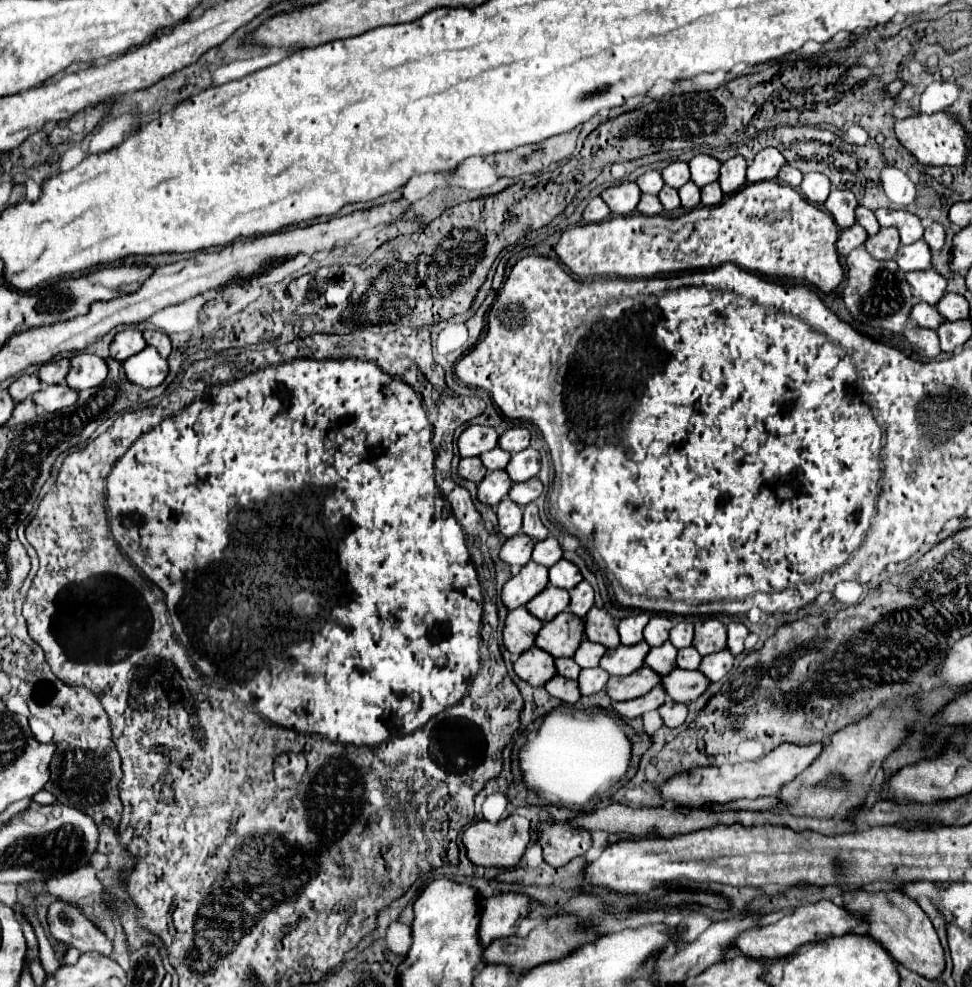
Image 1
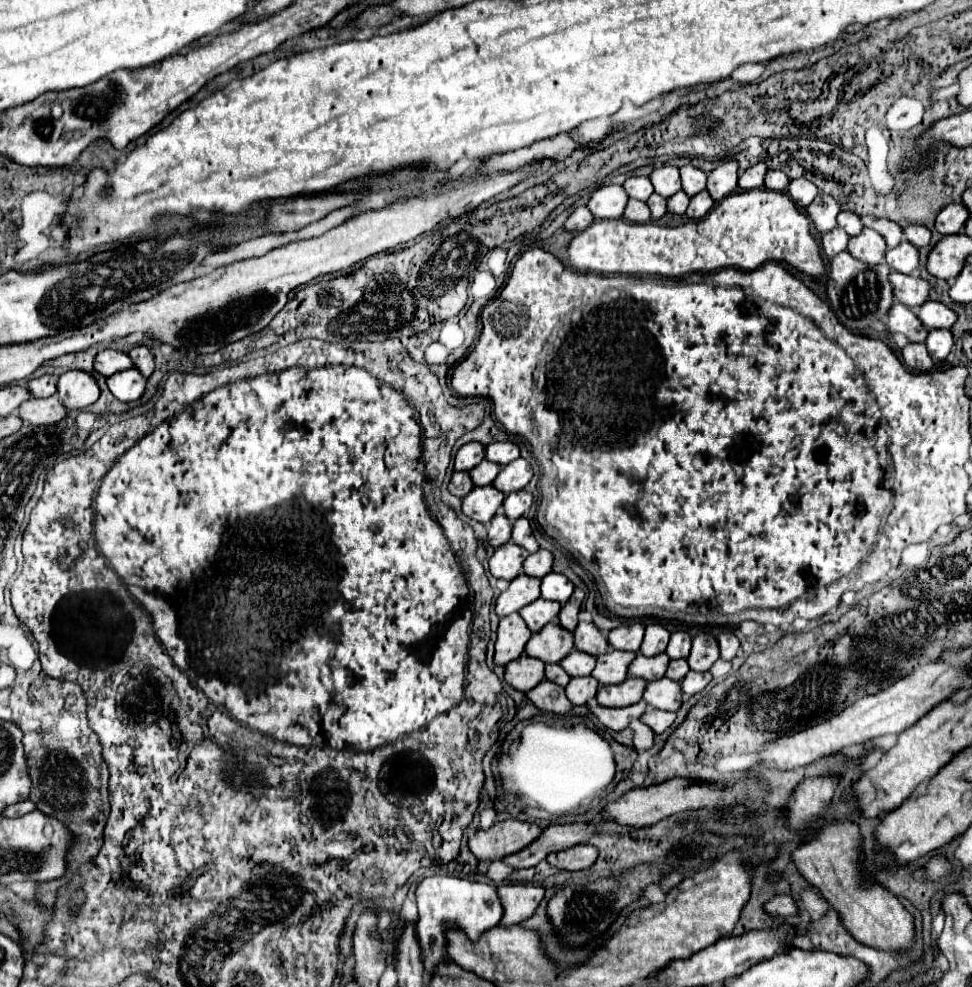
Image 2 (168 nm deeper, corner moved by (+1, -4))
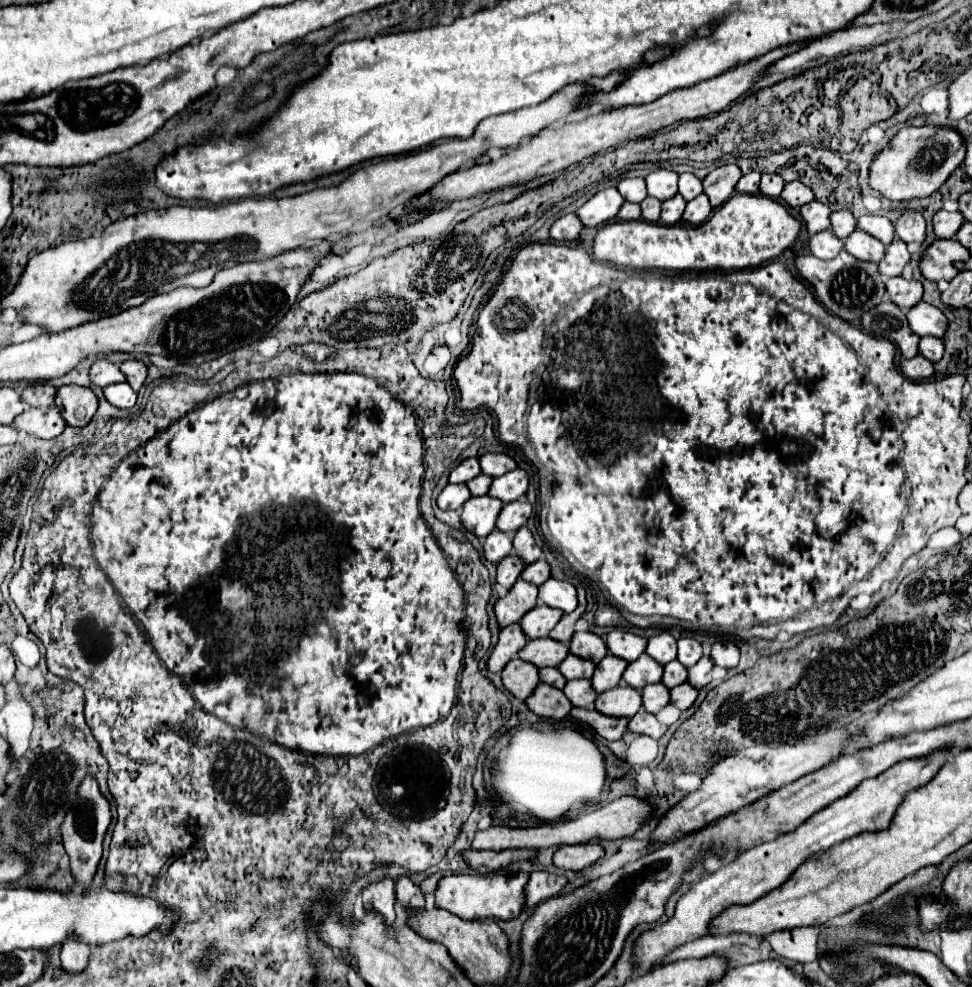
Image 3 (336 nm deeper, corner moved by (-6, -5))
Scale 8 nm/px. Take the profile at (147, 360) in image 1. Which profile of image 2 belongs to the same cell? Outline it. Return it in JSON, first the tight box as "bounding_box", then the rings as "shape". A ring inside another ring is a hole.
{"bounding_box":[107,367,147,403],"shape":[[[131,367],[127,371],[119,371],[119,373],[111,375],[107,379],[107,387],[115,399],[119,399],[123,403],[131,403],[143,395],[145,381],[147,379],[143,375],[139,375],[139,371],[135,367]]]}

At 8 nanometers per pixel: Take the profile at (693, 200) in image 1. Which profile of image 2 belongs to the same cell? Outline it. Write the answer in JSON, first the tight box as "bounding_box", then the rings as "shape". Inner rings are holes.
{"bounding_box":[667,191,689,215],"shape":[[[677,191],[673,197],[667,199],[667,211],[669,211],[669,213],[679,213],[679,215],[683,215],[685,209],[687,209],[687,205],[689,205],[689,197],[687,197],[683,191]]]}

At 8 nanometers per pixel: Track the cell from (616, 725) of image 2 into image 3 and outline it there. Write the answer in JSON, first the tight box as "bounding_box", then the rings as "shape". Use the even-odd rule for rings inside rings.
{"bounding_box":[570,708,628,740],"shape":[[[572,708],[570,712],[576,720],[582,720],[586,722],[588,726],[592,726],[602,738],[606,740],[620,740],[622,734],[626,732],[628,728],[628,720],[626,718],[612,718],[612,716],[606,716],[602,712],[598,712],[596,708],[588,710],[588,708]]]}

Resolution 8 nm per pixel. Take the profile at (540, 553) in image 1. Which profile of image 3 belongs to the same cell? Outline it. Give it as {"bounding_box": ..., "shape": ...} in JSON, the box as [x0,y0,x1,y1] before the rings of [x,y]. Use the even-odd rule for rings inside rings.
{"bounding_box":[522,558,550,586],"shape":[[[540,558],[540,560],[536,560],[534,564],[528,564],[528,566],[524,568],[522,578],[524,578],[526,582],[536,584],[536,586],[544,584],[544,582],[550,578],[550,564],[548,564],[544,558]]]}

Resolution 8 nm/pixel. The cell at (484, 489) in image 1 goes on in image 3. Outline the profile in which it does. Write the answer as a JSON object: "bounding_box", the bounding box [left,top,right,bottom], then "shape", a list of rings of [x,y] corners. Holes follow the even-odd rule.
{"bounding_box":[462,496,504,538],"shape":[[[472,496],[462,506],[462,524],[466,530],[474,532],[478,538],[486,538],[494,528],[498,520],[498,512],[502,510],[504,502],[492,496]]]}

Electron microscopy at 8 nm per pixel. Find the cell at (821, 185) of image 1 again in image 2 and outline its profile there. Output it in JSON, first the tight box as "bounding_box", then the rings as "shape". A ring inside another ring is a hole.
{"bounding_box":[787,179,819,207],"shape":[[[793,179],[787,187],[787,195],[795,201],[795,205],[799,207],[807,207],[815,197],[817,197],[819,189],[807,181],[807,179]]]}

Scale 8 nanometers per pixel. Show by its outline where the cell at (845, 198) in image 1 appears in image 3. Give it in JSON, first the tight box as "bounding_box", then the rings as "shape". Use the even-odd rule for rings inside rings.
{"bounding_box":[800,200,832,234],"shape":[[[818,200],[800,208],[800,216],[802,216],[810,234],[818,234],[822,230],[828,230],[830,228],[830,214],[832,214],[830,206],[822,204]]]}

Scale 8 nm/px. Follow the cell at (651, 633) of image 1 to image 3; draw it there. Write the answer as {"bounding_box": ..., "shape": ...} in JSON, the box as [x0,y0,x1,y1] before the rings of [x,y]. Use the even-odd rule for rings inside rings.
{"bounding_box":[646,632,676,664],"shape":[[[660,632],[648,640],[646,654],[652,656],[658,664],[668,664],[676,658],[676,638],[670,632]]]}

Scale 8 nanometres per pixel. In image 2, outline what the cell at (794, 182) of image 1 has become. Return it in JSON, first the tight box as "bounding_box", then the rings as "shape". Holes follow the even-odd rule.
{"bounding_box":[765,171,789,191],"shape":[[[769,171],[765,175],[765,189],[771,191],[785,191],[789,185],[789,177],[783,171]]]}

